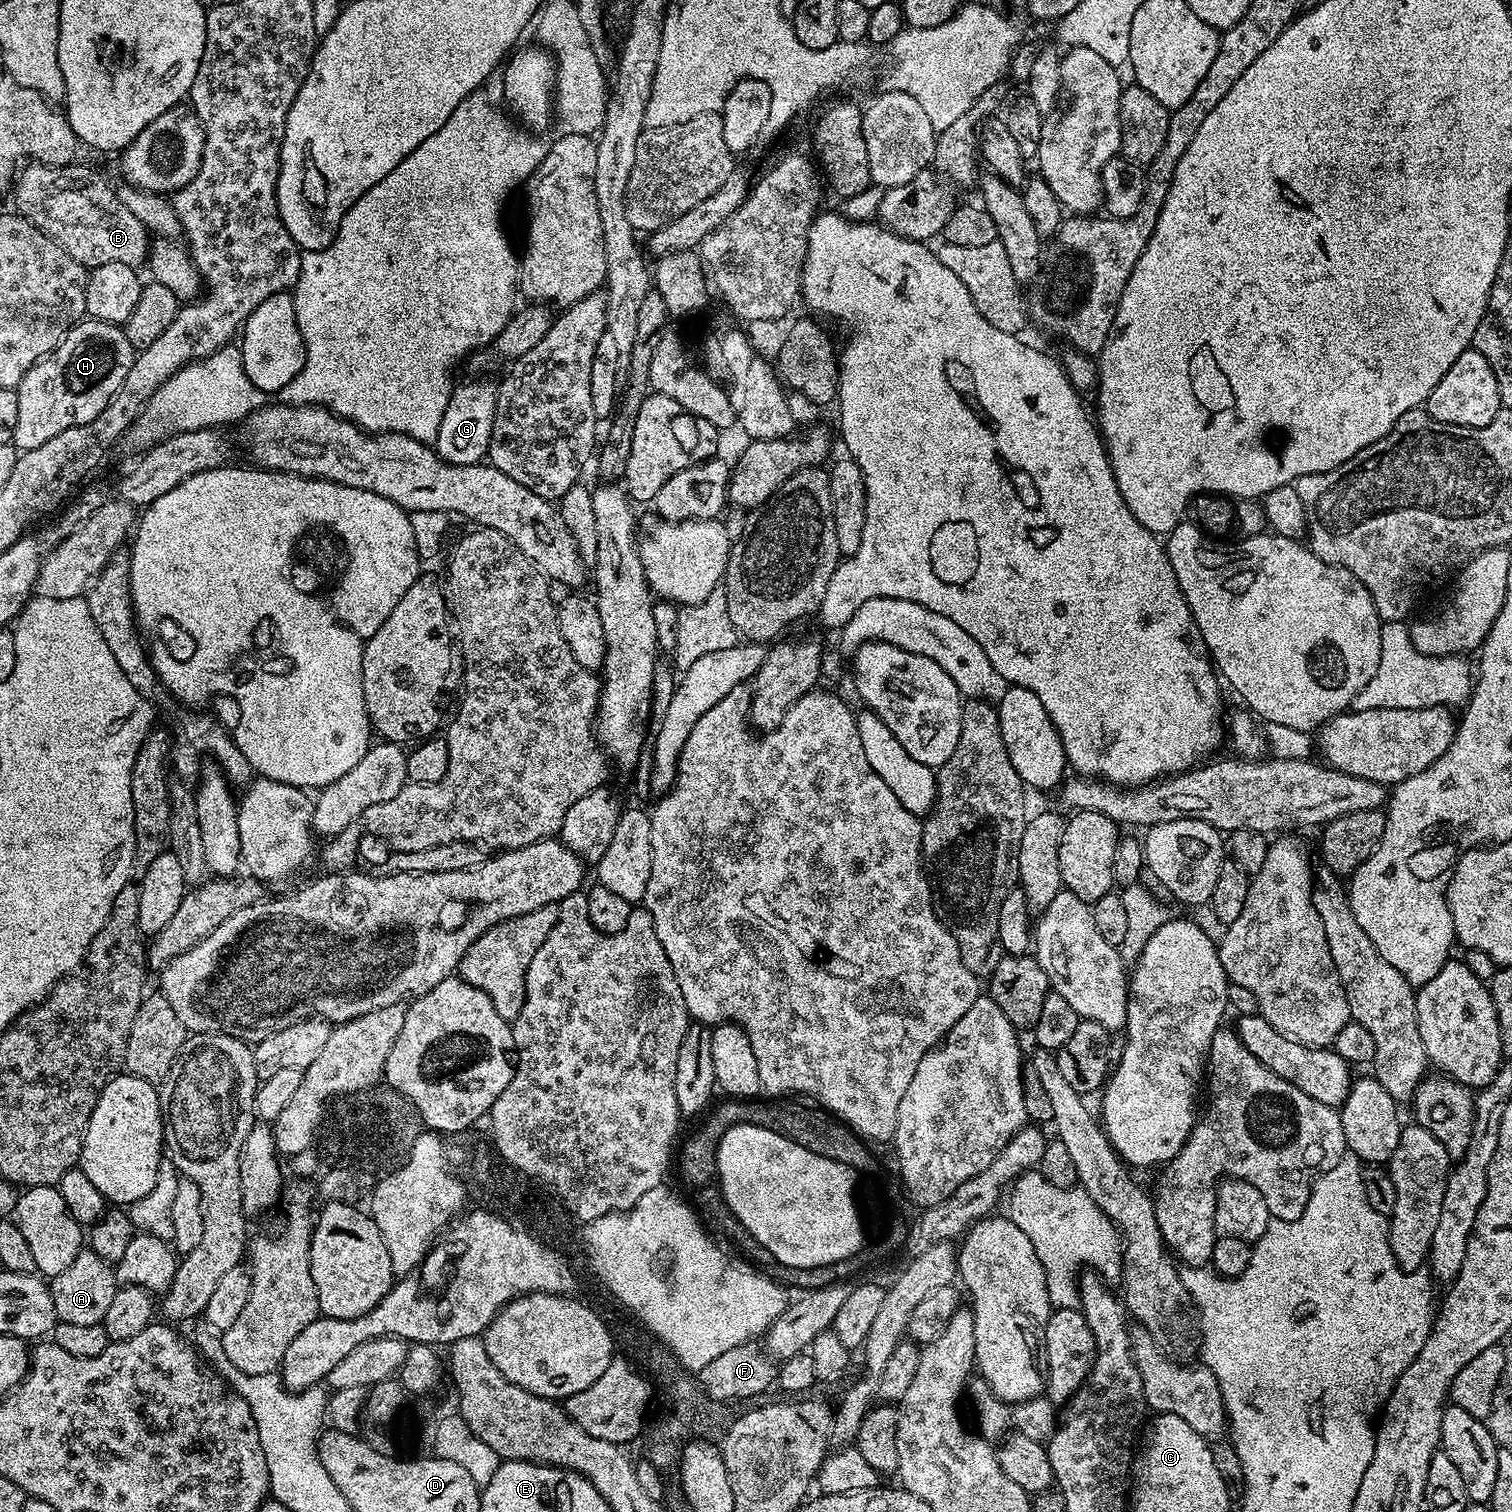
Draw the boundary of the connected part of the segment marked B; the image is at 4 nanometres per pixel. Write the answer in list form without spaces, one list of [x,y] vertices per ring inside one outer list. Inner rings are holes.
[[[80,162],[63,166],[25,163],[14,177],[11,196],[19,215],[38,226],[42,234],[54,238],[74,262],[89,270],[106,266],[106,262],[140,266],[148,259],[148,229],[122,206],[113,185],[108,185],[94,169],[83,168]]]

